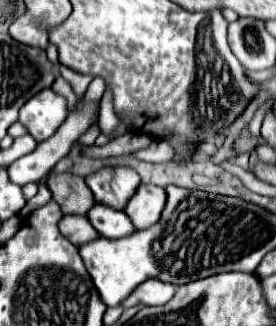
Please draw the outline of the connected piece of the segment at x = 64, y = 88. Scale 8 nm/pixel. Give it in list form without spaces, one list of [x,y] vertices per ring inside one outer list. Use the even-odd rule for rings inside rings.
[[[60,75],[56,77],[56,81],[52,83],[52,89],[56,91],[56,93],[60,93],[60,95],[64,95],[66,99],[68,99],[68,109],[72,109],[72,105],[76,103],[76,95],[74,95],[74,91],[72,91],[72,87],[70,87],[70,83],[66,81],[66,79],[62,79]]]

